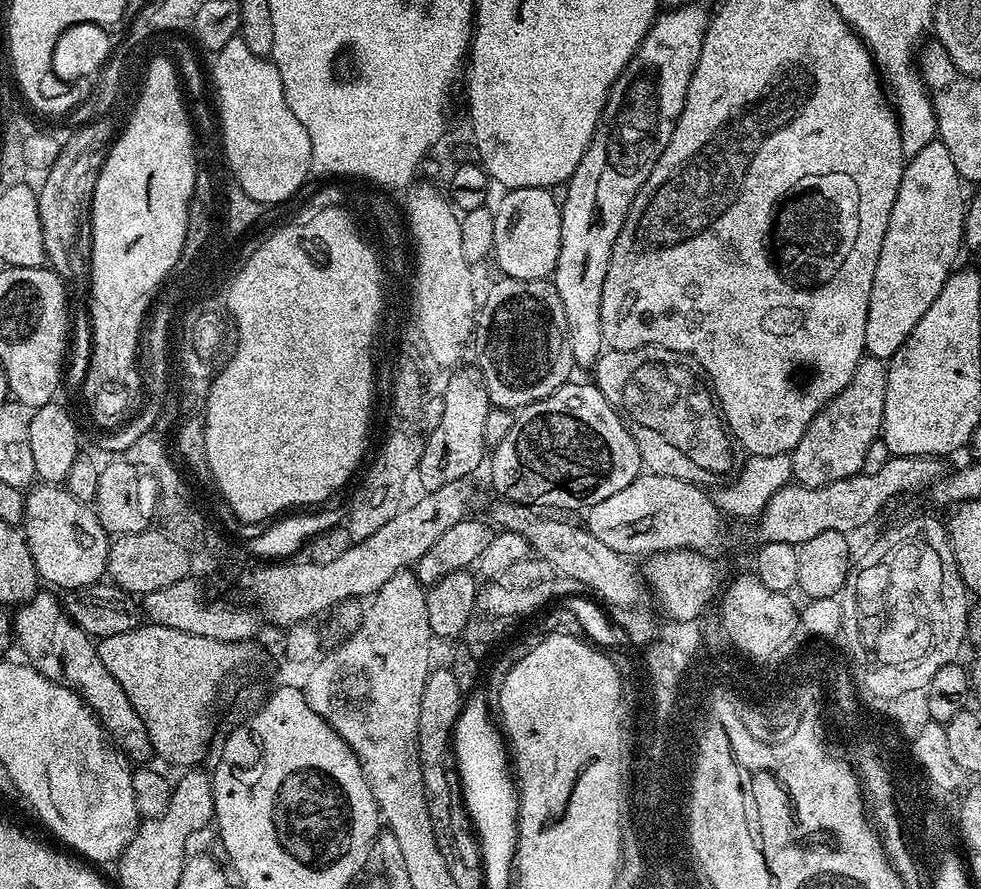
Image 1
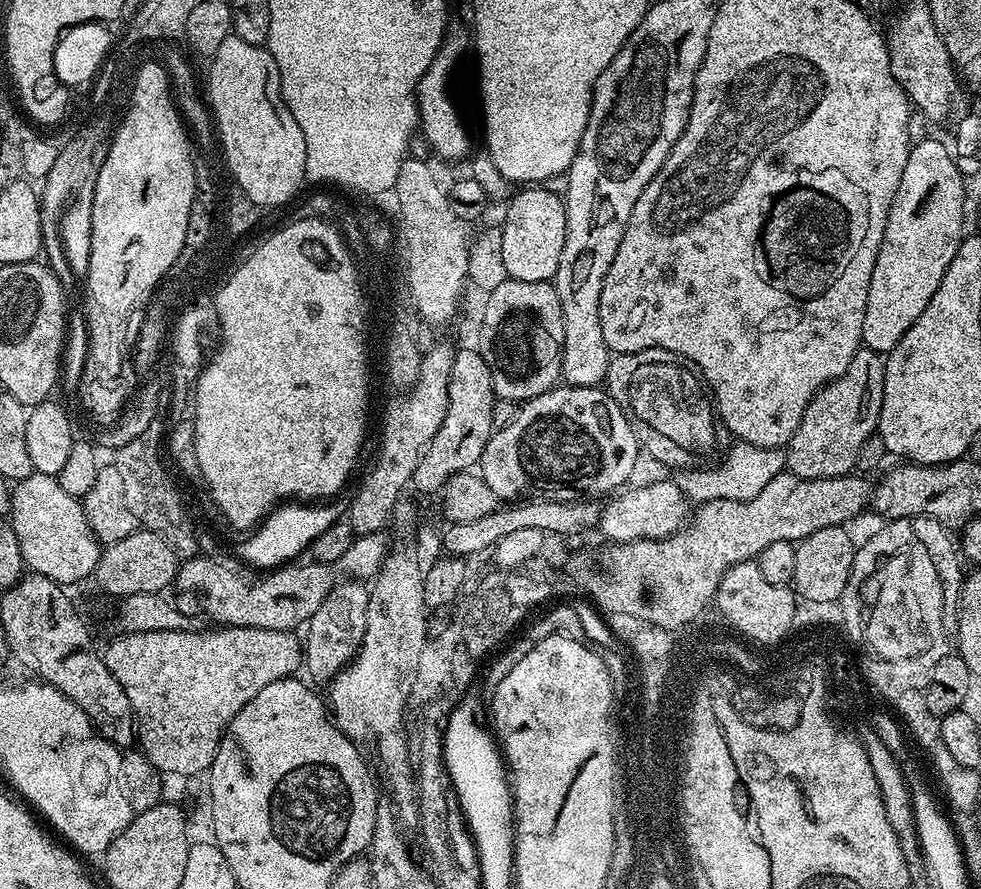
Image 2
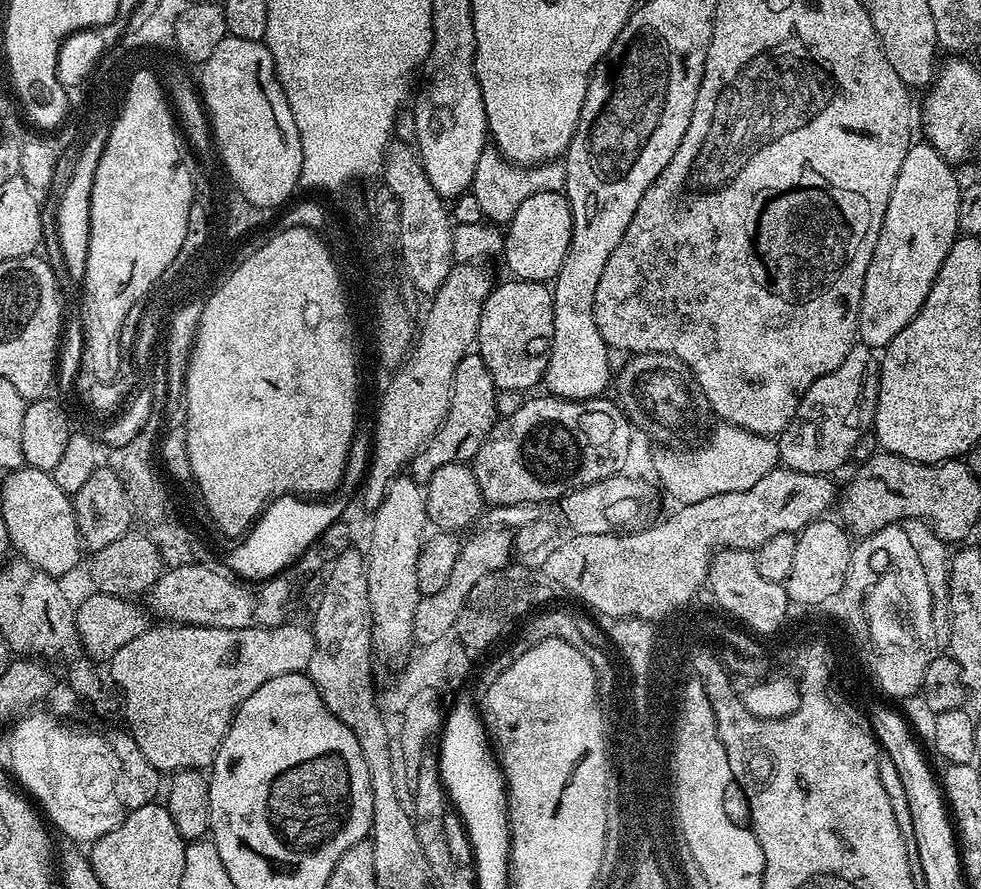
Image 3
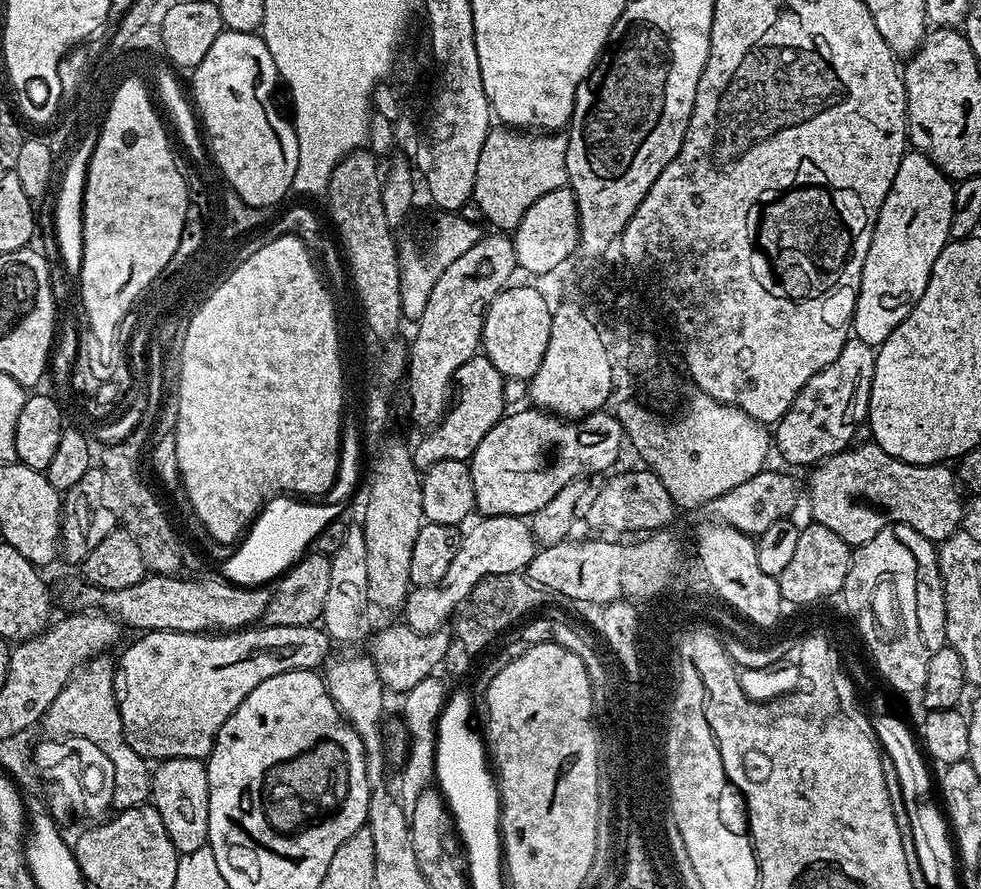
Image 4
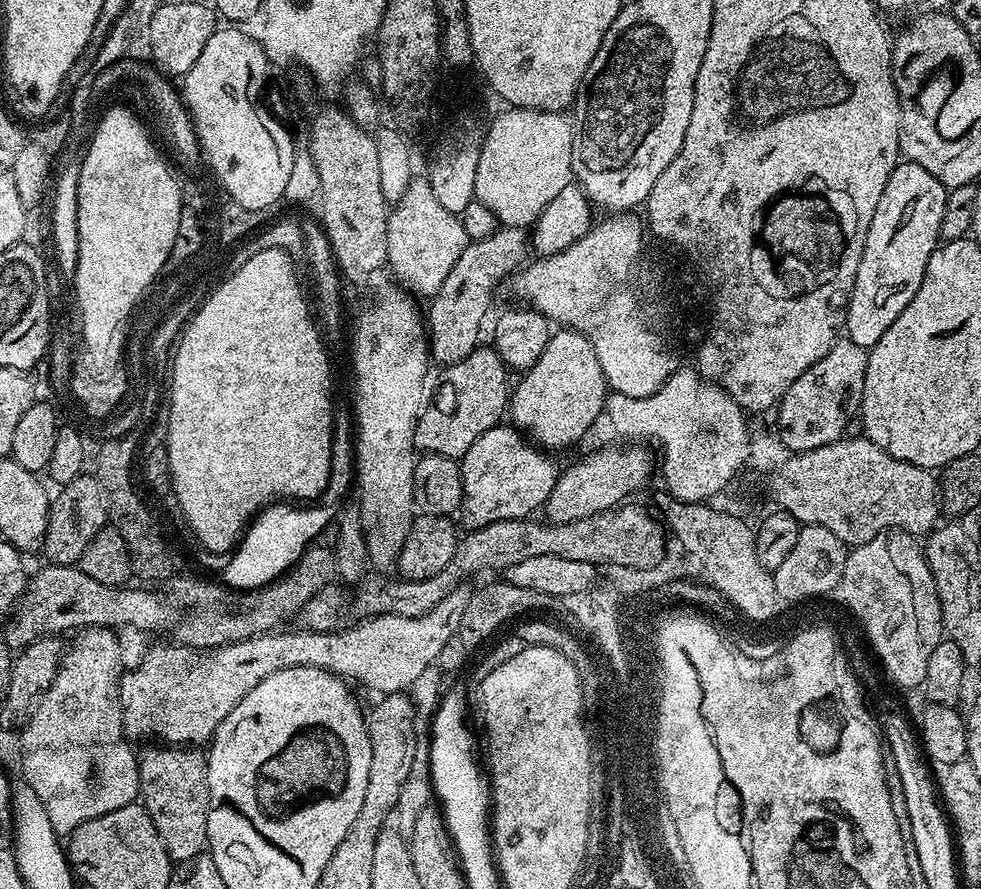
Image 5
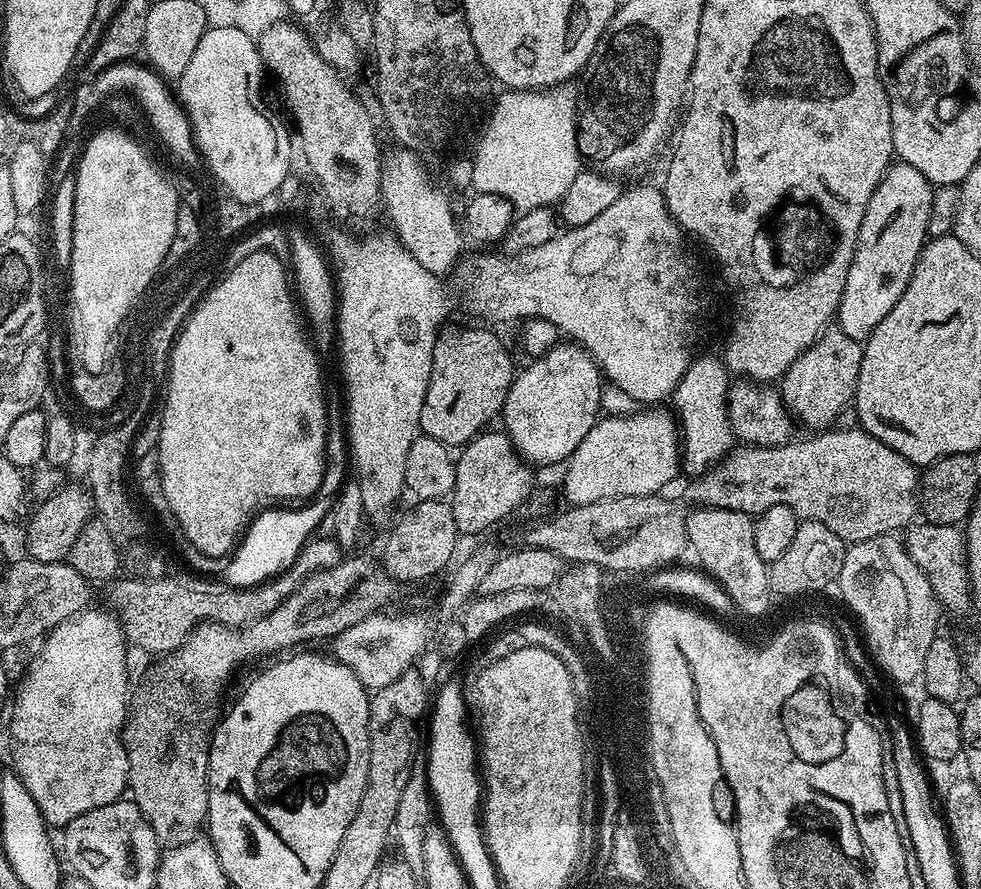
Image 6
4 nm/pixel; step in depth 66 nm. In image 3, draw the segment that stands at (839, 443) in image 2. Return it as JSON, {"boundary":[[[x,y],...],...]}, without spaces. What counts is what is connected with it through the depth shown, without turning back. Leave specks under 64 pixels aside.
{"boundary":[[[863,342],[853,344],[850,354],[846,354],[846,358],[842,362],[842,366],[838,366],[838,370],[830,370],[830,374],[815,380],[810,386],[810,390],[806,390],[794,418],[778,437],[780,464],[802,474],[828,476],[833,474],[832,472],[838,471],[844,463],[849,463],[852,460],[854,446],[858,444],[864,432],[873,427],[879,389],[880,362],[877,353]]]}

